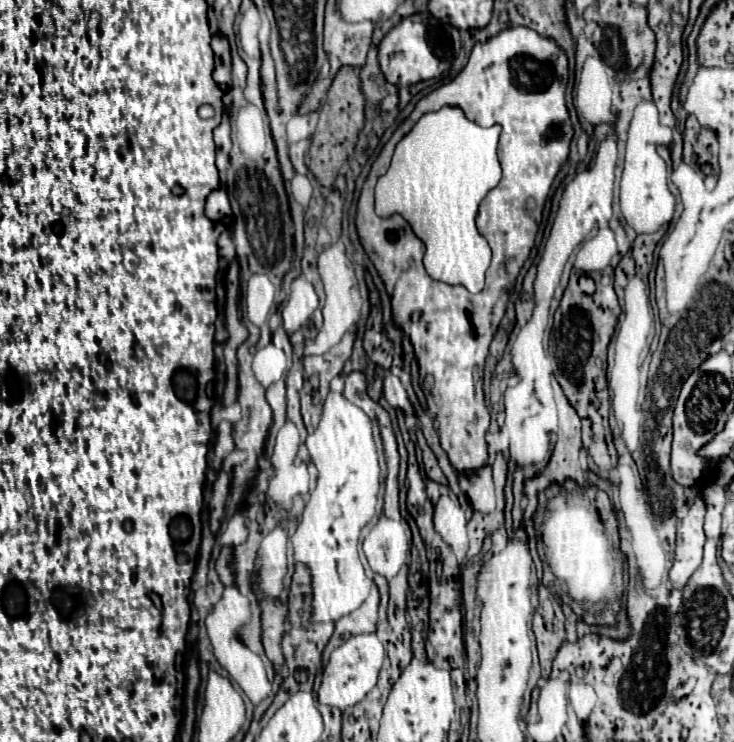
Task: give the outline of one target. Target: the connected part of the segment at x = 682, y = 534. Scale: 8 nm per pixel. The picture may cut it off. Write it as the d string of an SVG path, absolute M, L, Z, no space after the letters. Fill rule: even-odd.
M702 495L695 498L688 515L682 520L682 526L676 532L676 558L670 570L670 580L676 590L682 590L692 576L692 572L702 562L702 548L706 542L704 518L706 504Z

